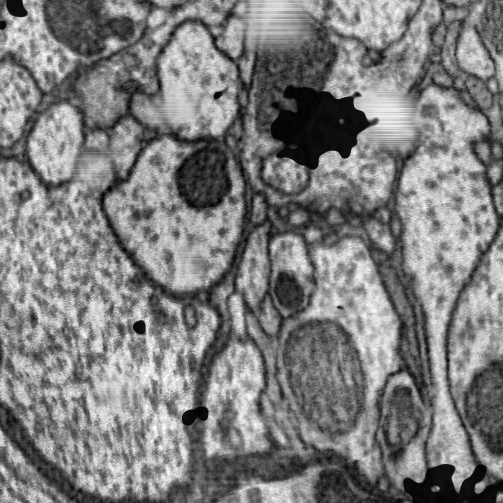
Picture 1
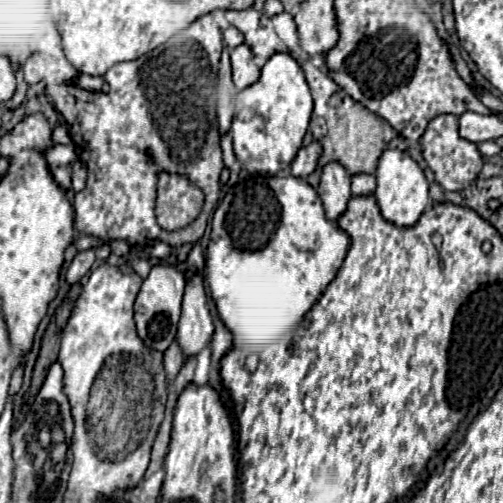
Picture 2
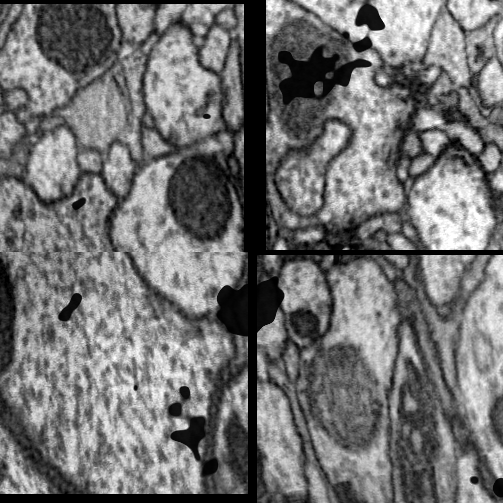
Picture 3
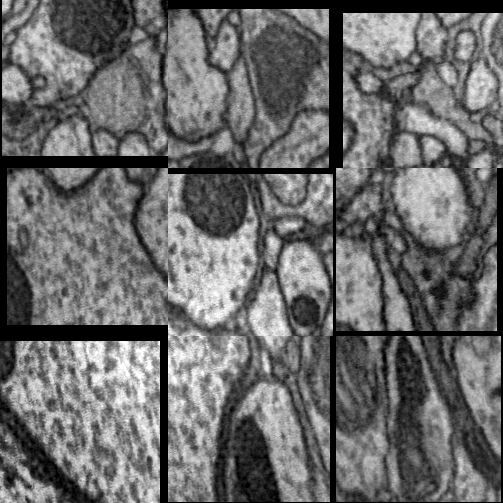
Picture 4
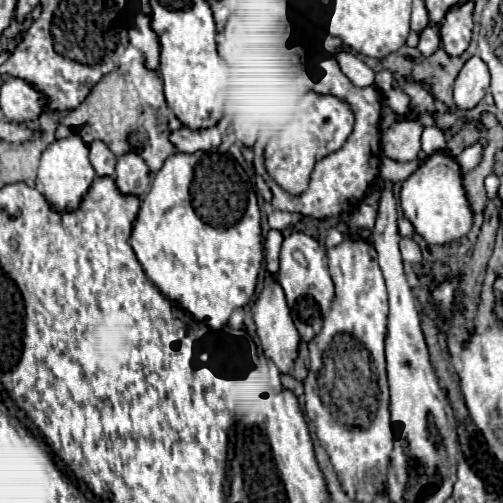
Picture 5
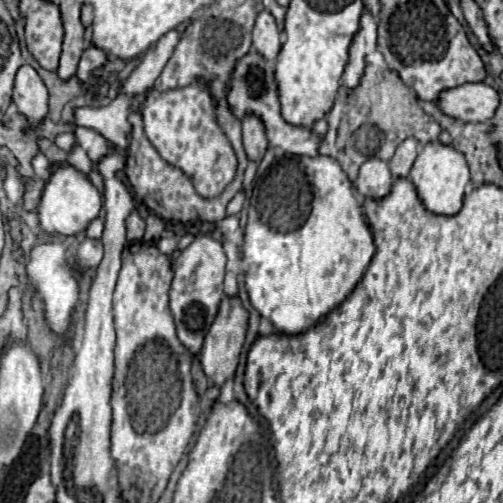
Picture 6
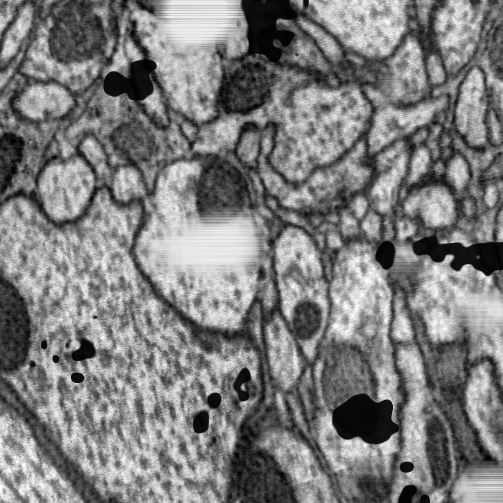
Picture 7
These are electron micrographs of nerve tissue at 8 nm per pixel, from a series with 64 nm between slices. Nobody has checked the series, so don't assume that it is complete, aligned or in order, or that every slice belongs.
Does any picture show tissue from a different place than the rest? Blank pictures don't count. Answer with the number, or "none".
none

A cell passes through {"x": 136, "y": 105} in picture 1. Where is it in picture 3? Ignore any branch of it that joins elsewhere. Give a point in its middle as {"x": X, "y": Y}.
{"x": 154, "y": 145}

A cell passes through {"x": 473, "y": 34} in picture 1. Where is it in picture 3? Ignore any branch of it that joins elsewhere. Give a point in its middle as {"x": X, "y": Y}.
{"x": 494, "y": 86}

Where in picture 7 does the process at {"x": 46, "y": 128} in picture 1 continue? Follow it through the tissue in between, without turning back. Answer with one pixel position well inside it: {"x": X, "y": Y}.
{"x": 65, "y": 189}

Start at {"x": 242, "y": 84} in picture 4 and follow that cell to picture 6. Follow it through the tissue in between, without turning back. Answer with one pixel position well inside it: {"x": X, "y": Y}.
{"x": 252, "y": 133}

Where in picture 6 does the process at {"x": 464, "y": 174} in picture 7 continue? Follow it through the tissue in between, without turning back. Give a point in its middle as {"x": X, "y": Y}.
{"x": 42, "y": 169}

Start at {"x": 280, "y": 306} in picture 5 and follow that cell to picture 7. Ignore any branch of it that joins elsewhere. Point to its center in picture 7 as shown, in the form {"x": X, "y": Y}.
{"x": 285, "y": 363}

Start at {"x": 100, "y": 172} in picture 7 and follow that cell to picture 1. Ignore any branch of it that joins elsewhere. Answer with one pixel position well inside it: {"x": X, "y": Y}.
{"x": 97, "y": 141}

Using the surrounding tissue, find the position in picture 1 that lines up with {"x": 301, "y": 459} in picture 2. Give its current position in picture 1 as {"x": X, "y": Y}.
{"x": 138, "y": 426}

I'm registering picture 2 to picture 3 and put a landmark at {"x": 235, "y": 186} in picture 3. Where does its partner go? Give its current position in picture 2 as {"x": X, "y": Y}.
{"x": 218, "y": 203}

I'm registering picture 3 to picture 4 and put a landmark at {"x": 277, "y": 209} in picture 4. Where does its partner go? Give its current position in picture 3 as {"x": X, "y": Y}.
{"x": 289, "y": 217}

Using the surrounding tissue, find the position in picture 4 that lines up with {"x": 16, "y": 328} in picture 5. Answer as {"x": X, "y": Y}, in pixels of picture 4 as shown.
{"x": 23, "y": 317}

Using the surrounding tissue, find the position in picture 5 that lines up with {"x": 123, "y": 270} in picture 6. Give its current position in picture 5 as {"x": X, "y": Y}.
{"x": 377, "y": 269}

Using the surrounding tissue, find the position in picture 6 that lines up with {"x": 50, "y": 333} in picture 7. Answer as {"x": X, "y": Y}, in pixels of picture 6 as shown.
{"x": 453, "y": 335}

